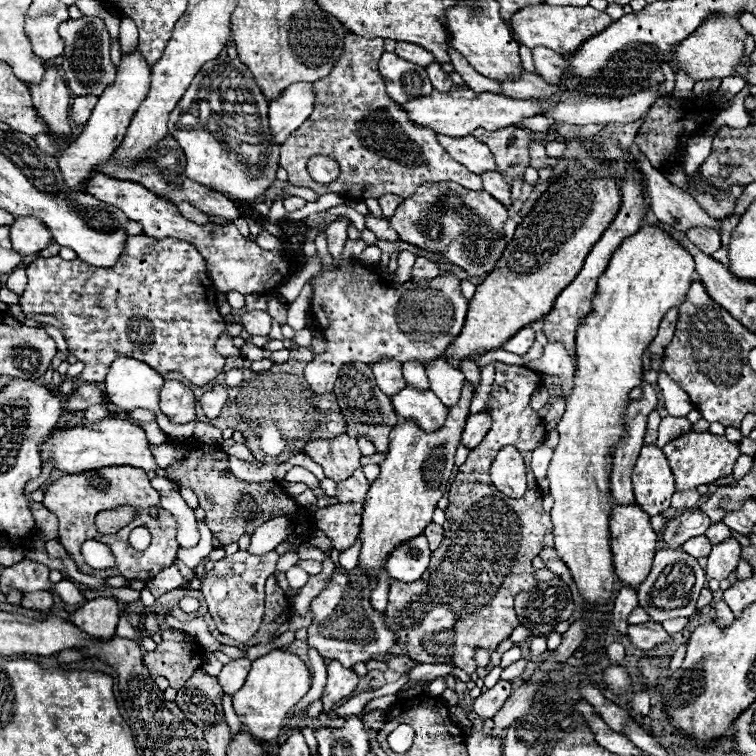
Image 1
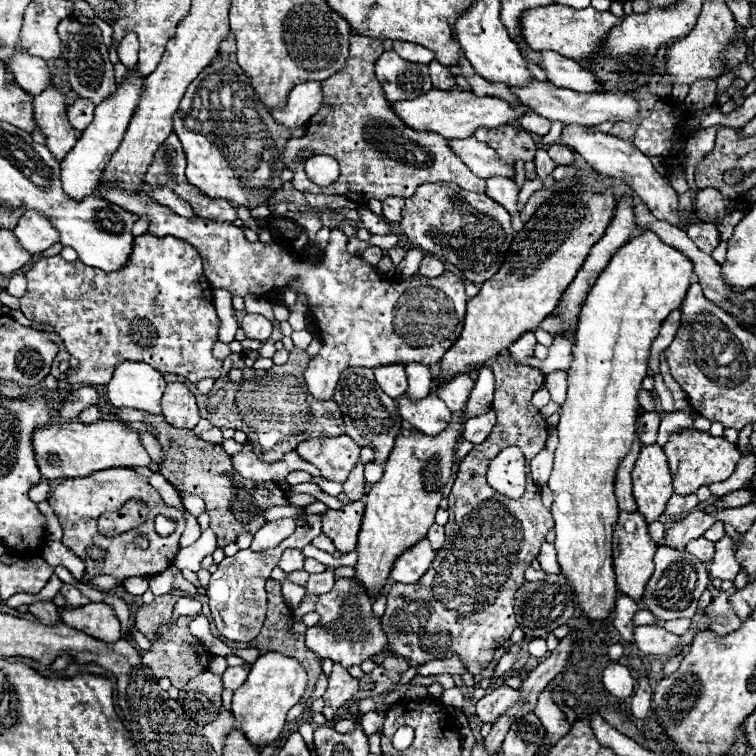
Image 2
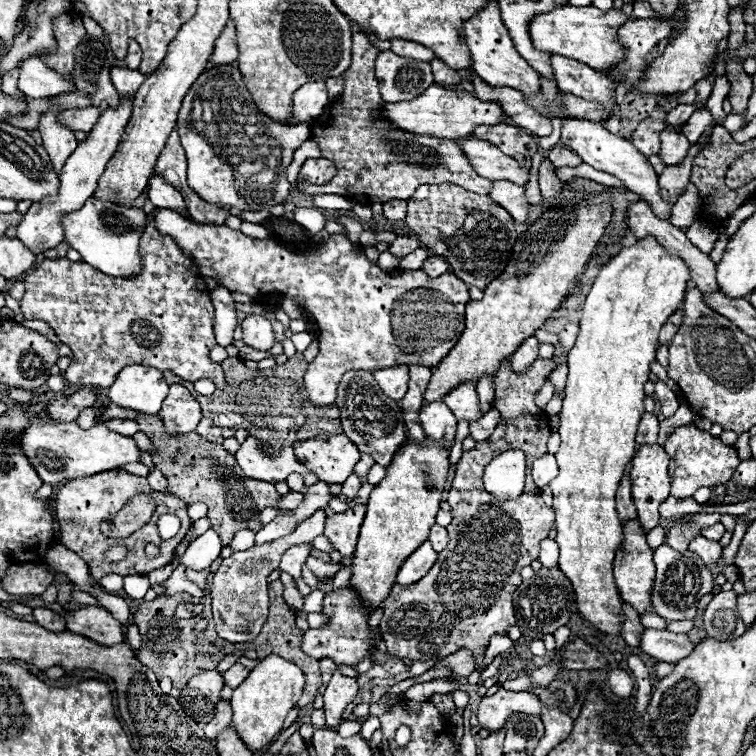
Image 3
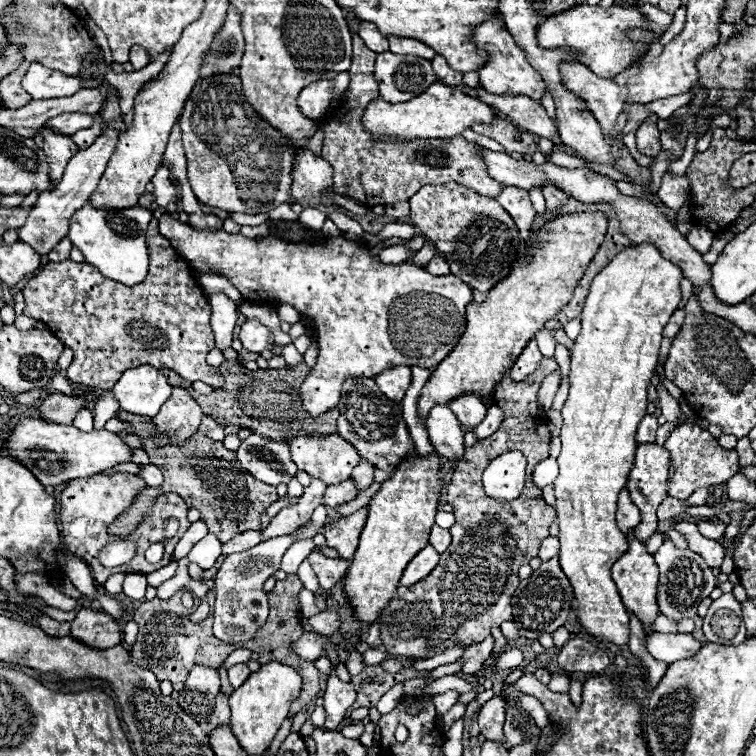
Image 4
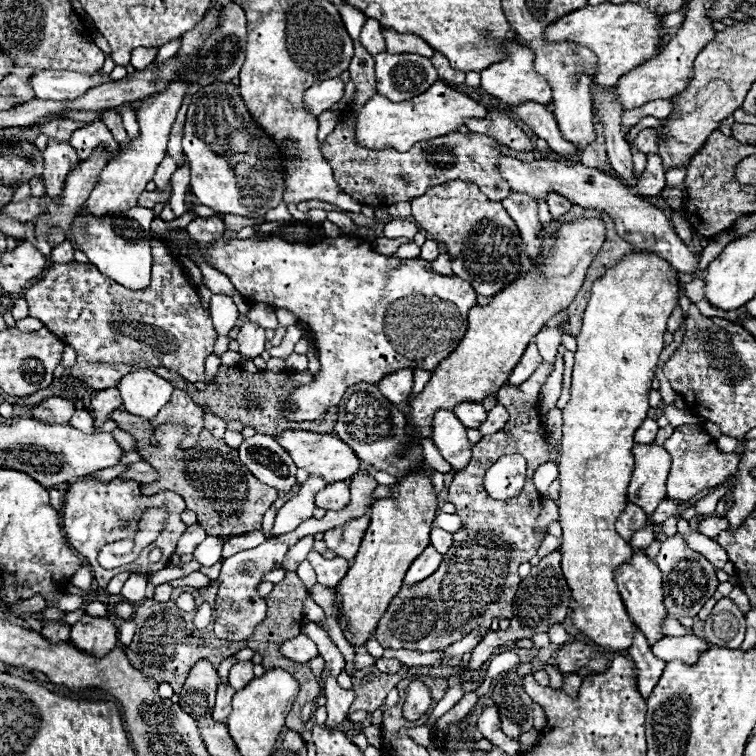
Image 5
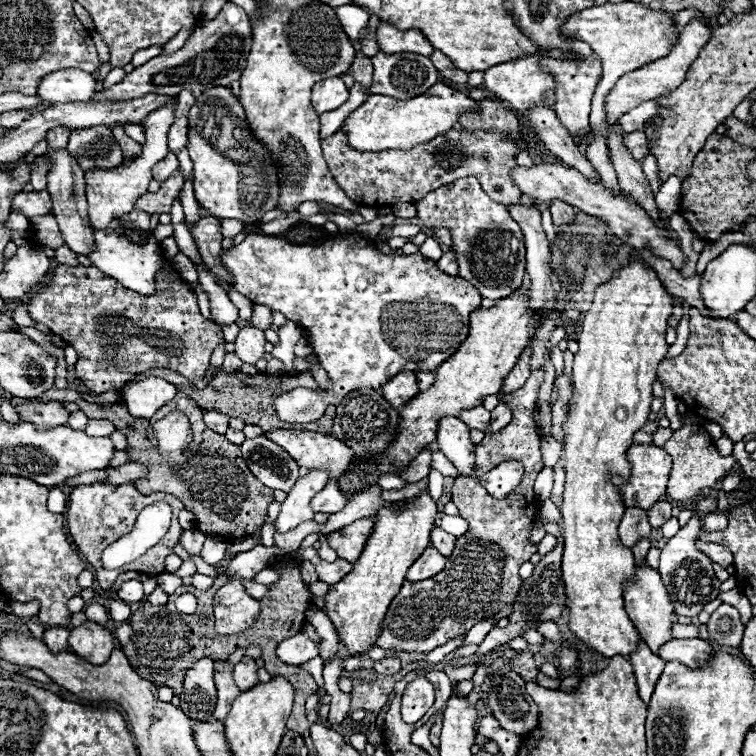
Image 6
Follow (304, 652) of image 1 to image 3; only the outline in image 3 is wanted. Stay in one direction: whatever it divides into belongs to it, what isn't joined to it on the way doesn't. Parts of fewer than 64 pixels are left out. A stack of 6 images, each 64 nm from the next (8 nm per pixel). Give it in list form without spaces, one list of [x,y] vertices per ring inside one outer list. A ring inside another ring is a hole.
[[[276,580],[276,582],[270,584],[268,592],[270,592],[270,614],[268,614],[268,620],[266,620],[262,632],[258,634],[258,638],[246,644],[246,650],[256,650],[258,658],[264,658],[264,656],[270,656],[270,654],[278,654],[280,658],[286,658],[288,662],[294,662],[296,666],[300,666],[300,670],[306,676],[306,690],[302,692],[300,700],[296,702],[296,708],[304,708],[304,706],[314,702],[314,698],[318,694],[318,688],[322,684],[322,680],[320,680],[320,664],[318,664],[318,660],[306,656],[300,650],[300,642],[302,642],[302,634],[304,632],[296,628],[296,610],[292,610],[284,602],[284,584],[280,580]]]

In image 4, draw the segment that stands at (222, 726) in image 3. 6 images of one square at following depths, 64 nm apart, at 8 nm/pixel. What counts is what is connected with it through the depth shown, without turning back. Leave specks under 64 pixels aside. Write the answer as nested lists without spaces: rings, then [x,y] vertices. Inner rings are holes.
[[[218,692],[218,698],[216,698],[216,706],[214,706],[214,712],[212,712],[210,724],[212,724],[212,728],[216,728],[216,726],[228,724],[228,722],[230,722],[230,706],[228,706],[228,696],[226,696],[224,692]]]

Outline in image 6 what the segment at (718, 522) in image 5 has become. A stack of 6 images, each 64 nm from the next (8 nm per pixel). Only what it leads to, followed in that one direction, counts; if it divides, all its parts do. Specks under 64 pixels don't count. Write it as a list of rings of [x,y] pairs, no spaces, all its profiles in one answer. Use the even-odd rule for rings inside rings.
[[[710,512],[702,518],[704,522],[704,530],[708,532],[716,532],[716,530],[724,530],[728,524],[728,516],[724,512]]]

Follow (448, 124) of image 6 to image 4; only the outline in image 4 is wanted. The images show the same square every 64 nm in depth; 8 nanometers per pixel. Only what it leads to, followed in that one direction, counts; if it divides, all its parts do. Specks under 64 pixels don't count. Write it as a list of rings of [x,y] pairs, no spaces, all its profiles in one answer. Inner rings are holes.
[[[434,82],[424,94],[408,100],[408,102],[400,102],[400,104],[390,104],[384,102],[382,96],[378,96],[376,100],[372,100],[364,114],[362,114],[362,122],[364,122],[364,130],[374,136],[376,140],[382,138],[396,138],[398,142],[402,140],[414,140],[414,138],[452,138],[462,134],[464,130],[468,130],[474,122],[492,122],[494,118],[494,108],[486,106],[484,102],[478,102],[476,98],[452,90],[450,86],[442,84],[442,82]]]

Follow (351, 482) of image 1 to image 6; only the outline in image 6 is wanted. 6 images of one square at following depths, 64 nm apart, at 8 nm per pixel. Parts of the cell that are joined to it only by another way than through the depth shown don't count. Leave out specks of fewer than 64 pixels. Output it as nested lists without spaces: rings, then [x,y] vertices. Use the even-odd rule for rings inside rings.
[[[330,482],[322,492],[318,492],[314,496],[314,500],[310,502],[310,508],[314,512],[324,512],[324,514],[336,514],[346,506],[348,498],[338,490],[338,484]]]

